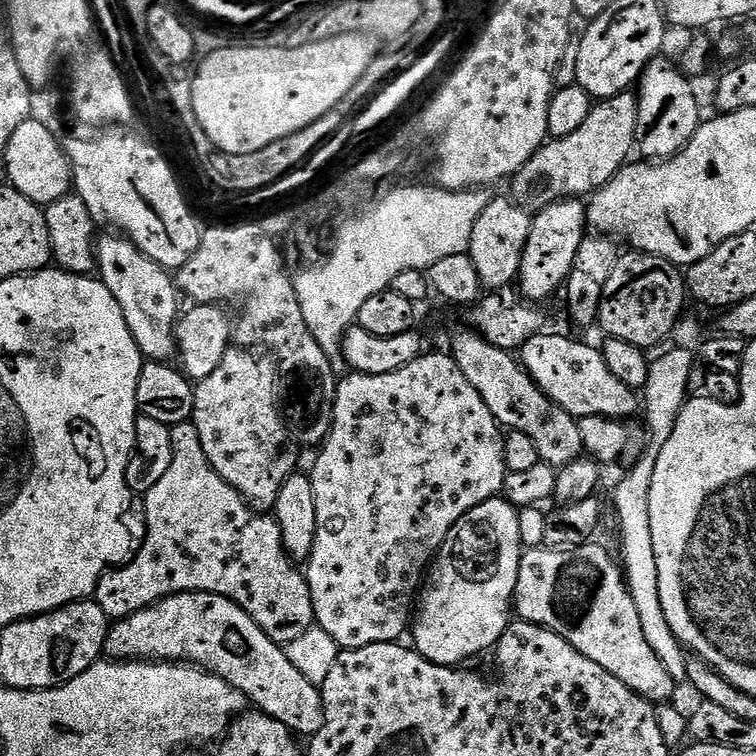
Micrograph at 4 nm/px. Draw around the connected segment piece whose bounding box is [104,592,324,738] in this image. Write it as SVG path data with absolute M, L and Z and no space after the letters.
M179 592L173 596L168 596L164 600L159 600L159 602L152 604L148 608L138 610L130 617L115 621L115 623L109 627L108 637L104 643L104 656L114 661L150 660L153 662L187 662L194 664L197 668L205 668L207 672L212 672L218 678L230 682L230 686L234 686L234 690L238 690L248 699L249 705L255 706L259 711L263 712L264 715L274 718L278 722L282 722L297 737L311 738L315 736L318 730L322 730L322 722L324 721L324 698L321 689L317 687L317 685L311 684L310 681L297 670L294 666L294 662L290 662L287 651L285 651L281 645L275 644L262 630L262 626L258 626L258 622L254 622L254 618L250 618L250 614L246 614L246 610L242 610L242 606L230 602L230 598L222 598L218 594L210 594L209 592Z

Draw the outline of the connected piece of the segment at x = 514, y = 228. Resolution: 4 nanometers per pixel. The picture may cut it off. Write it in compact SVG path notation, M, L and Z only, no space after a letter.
M489 199L486 210L482 210L482 214L478 214L478 222L474 222L474 234L470 234L467 251L474 262L474 270L478 270L481 289L510 288L517 283L531 225L532 216L515 200Z

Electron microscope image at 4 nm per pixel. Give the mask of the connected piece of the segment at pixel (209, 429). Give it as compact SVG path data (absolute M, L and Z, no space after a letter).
M229 347L218 370L195 385L194 410L190 422L198 430L198 442L202 442L202 450L214 471L226 483L234 486L234 490L238 490L238 494L251 508L257 512L271 513L278 502L278 490L282 490L289 476L293 475L295 468L292 467L296 464L288 428L284 424L282 405L278 399L275 359L260 350Z

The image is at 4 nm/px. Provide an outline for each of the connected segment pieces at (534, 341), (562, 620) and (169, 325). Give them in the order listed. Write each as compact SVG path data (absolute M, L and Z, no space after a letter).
M531 336L518 349L518 359L530 378L562 410L571 416L604 416L607 420L627 421L638 412L638 396L630 386L614 378L599 347L579 344L568 336Z
M589 542L577 548L550 548L541 546L527 549L520 557L518 566L518 582L514 597L514 612L519 619L537 624L543 628L554 630L578 654L586 654L590 662L598 662L602 670L610 670L618 682L630 686L644 700L653 706L667 705L678 688L678 682L658 662L658 654L654 654L650 642L646 642L646 634L642 634L642 618L638 618L638 606L634 606L634 598L628 593L621 565L597 542Z
M120 234L102 235L95 241L95 258L98 269L99 279L104 281L106 290L114 294L118 306L122 306L122 314L126 318L126 326L134 338L134 342L139 346L140 351L144 353L148 360L159 360L168 362L177 355L176 351L176 321L178 311L176 312L176 296L178 289L170 275L169 269L163 268L158 262L146 258L142 250L138 250L132 245L131 240Z

